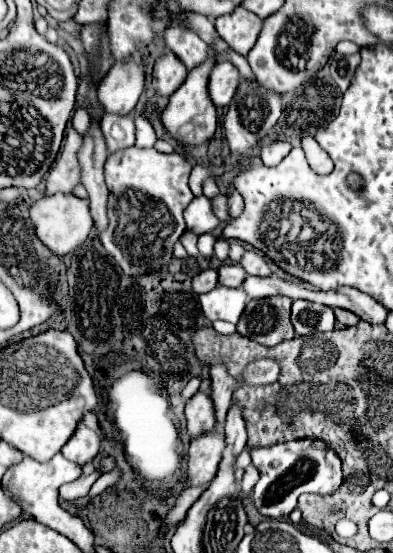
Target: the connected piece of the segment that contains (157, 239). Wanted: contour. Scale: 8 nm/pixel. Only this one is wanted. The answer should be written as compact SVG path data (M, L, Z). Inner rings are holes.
M126 148L108 156L104 174L110 190L108 218L110 226L100 236L106 252L116 260L126 276L142 276L158 272L170 264L172 246L184 234L184 208L194 194L188 188L192 164L182 154L162 154L156 148ZM134 204L148 204L142 216L134 220Z

